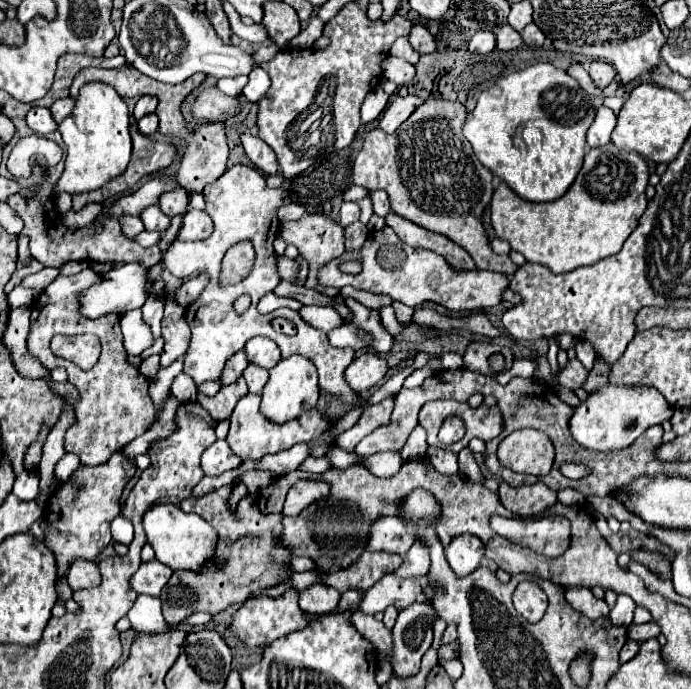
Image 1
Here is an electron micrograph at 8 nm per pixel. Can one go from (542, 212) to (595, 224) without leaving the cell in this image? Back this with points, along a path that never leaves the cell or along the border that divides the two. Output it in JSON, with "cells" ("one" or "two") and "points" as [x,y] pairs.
{"cells":"one","points":[[570,232]]}

